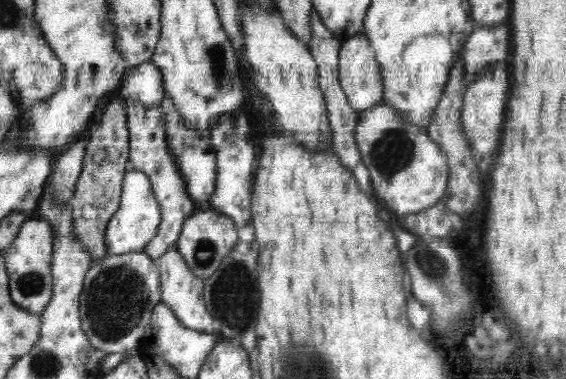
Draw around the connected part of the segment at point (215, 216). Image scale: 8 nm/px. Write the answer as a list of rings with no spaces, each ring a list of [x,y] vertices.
[[[215,209],[201,210],[187,217],[181,229],[177,250],[187,262],[195,276],[205,281],[214,275],[225,259],[237,245],[238,227],[231,218],[217,212]]]

